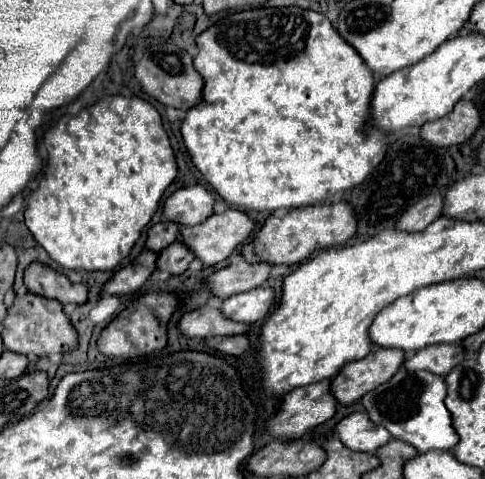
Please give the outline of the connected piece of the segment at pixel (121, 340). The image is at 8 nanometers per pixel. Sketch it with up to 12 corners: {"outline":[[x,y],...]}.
{"outline":[[145,294],[103,328],[113,358],[157,354],[177,298]]}

